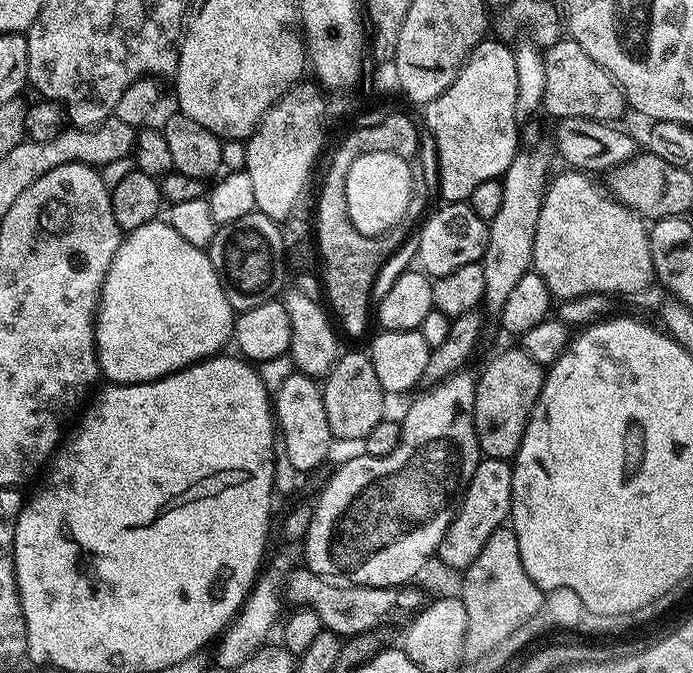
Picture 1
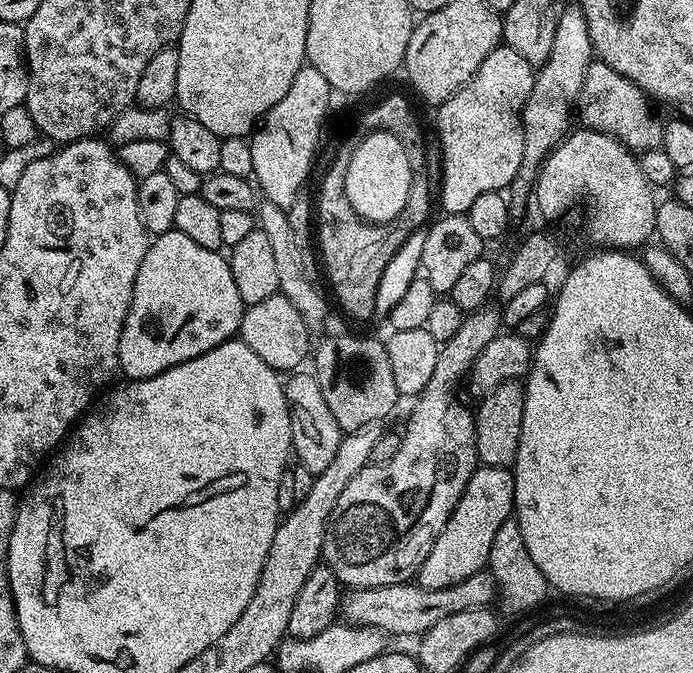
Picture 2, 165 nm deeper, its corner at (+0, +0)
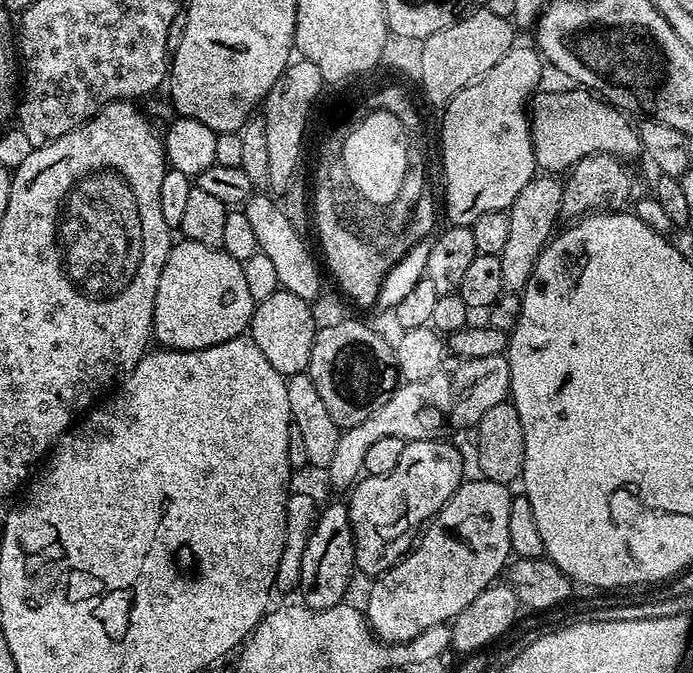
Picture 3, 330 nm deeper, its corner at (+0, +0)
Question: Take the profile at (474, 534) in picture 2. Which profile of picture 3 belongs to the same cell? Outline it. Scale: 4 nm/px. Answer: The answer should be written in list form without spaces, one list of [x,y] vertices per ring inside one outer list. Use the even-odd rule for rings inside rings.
[[[483,478],[465,479],[454,490],[454,494],[442,506],[440,513],[432,517],[430,523],[419,533],[414,547],[408,555],[401,558],[396,565],[381,576],[371,581],[372,589],[368,592],[366,615],[372,633],[388,644],[405,644],[408,640],[418,638],[422,630],[430,626],[448,624],[456,619],[457,614],[466,610],[482,590],[497,583],[496,576],[505,571],[513,555],[510,546],[510,502],[514,492],[509,485],[499,484]]]

